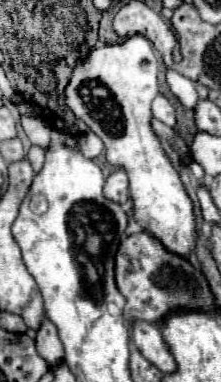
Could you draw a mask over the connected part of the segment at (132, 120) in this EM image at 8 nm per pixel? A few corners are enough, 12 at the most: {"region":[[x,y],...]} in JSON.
{"region":[[97,43],[65,105],[127,173],[133,219],[197,249],[193,201],[159,135],[157,51]]}

